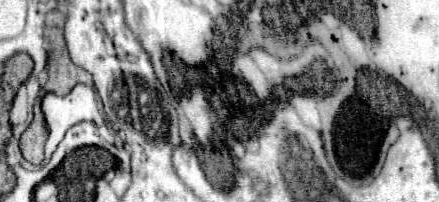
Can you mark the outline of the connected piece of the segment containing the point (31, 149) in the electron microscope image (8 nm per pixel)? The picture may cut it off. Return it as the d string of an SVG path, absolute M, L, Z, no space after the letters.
M36 102L34 106L34 120L32 124L24 130L24 134L20 136L20 150L24 154L24 158L32 164L42 164L44 160L44 142L48 138L48 128L46 128L46 120L44 114L40 110L40 102Z

